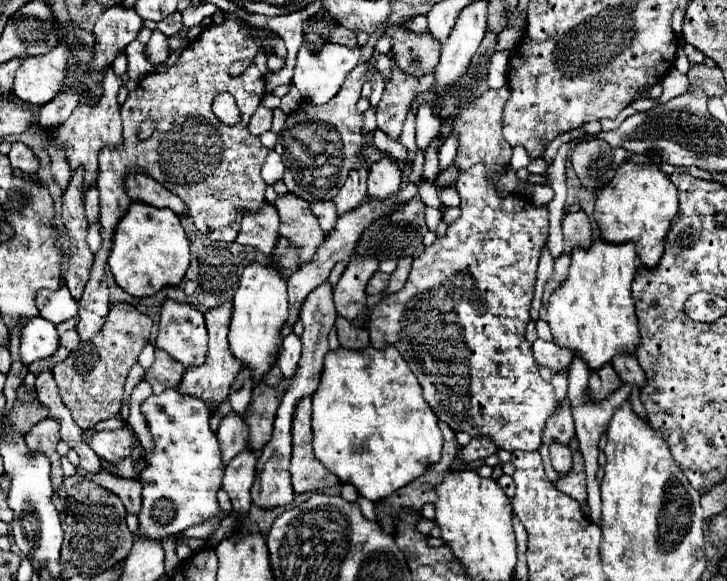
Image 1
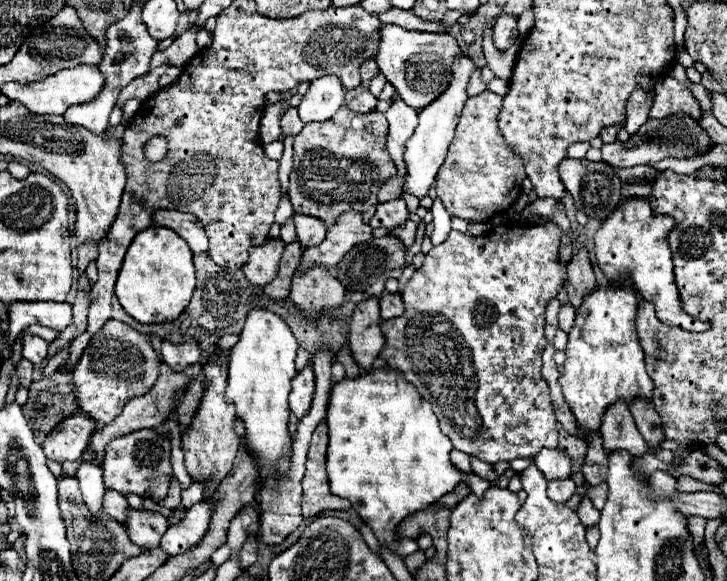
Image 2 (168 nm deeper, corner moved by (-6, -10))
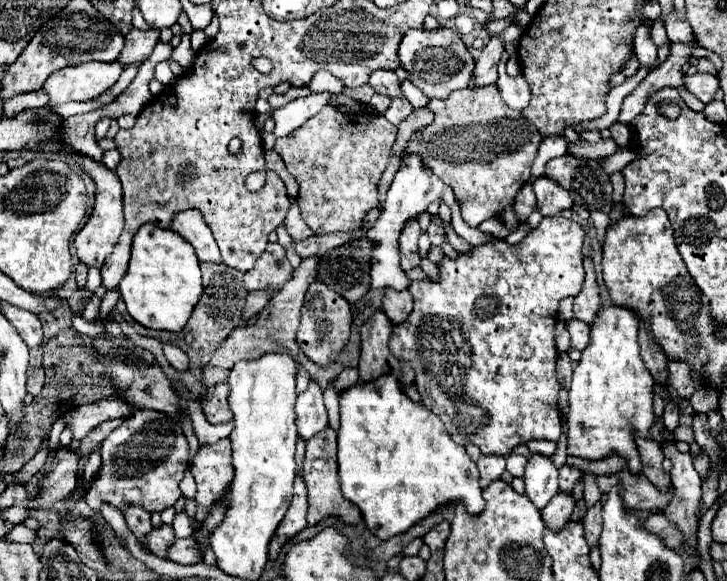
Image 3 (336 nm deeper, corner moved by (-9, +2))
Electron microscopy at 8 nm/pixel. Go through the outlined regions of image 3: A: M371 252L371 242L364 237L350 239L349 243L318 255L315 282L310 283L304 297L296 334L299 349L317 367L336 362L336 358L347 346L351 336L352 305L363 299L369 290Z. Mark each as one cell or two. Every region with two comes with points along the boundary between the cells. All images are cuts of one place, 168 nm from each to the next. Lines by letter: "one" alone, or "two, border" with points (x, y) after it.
A: two, border (315, 280), (317, 279), (335, 291), (351, 305)

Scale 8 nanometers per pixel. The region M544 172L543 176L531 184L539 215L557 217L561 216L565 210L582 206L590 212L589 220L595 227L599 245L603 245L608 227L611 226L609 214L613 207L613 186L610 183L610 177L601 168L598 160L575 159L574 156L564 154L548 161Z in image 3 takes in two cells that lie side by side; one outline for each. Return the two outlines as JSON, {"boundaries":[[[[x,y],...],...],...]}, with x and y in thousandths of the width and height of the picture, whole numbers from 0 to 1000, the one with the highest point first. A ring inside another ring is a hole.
{"boundaries":[[[[776,265],[754,277],[748,296],[747,303],[751,303],[751,308],[761,310],[769,322],[781,329],[790,356],[801,355],[801,358],[806,358],[812,365],[810,379],[818,391],[824,422],[829,422],[836,391],[840,389],[838,368],[840,368],[843,356],[843,320],[839,315],[839,305],[827,289],[823,275],[791,274],[790,269]]],[[[744,303],[732,318],[736,349],[746,373],[772,372],[777,361],[790,360],[788,344],[776,324],[769,322],[761,310]]]]}

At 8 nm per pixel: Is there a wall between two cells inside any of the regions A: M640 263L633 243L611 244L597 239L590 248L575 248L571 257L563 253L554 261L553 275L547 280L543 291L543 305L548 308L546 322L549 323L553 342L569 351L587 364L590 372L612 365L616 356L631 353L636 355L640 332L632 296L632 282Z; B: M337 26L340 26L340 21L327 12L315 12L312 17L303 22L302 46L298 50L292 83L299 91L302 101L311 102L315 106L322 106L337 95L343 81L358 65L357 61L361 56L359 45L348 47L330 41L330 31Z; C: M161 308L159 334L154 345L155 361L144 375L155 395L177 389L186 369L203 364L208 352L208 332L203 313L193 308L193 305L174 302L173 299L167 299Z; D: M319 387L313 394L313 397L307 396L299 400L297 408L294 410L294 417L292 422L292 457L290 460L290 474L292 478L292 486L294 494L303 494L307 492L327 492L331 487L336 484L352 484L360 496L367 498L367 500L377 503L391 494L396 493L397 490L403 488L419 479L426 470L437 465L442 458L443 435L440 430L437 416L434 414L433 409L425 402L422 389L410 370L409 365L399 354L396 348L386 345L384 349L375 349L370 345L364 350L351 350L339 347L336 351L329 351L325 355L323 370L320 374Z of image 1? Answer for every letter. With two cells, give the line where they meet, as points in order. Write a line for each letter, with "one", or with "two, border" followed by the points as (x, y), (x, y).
A: two, border (571, 257), (567, 277), (550, 296), (547, 305)
B: two, border (331, 42), (323, 45), (315, 52), (306, 44), (302, 45)
C: two, border (155, 348), (163, 349), (185, 369)
D: two, border (312, 397), (312, 451), (338, 479), (339, 483)

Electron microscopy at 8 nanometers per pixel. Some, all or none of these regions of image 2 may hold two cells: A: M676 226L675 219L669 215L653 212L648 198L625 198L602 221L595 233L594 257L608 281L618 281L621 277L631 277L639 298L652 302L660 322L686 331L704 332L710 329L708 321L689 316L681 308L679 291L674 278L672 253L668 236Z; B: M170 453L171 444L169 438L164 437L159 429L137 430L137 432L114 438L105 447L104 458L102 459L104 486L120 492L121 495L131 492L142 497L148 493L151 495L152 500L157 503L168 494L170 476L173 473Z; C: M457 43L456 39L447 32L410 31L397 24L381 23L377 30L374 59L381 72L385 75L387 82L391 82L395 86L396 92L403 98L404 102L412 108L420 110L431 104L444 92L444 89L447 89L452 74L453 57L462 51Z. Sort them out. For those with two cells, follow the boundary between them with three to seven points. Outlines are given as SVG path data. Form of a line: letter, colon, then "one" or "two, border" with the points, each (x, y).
A: one
B: one
C: one

